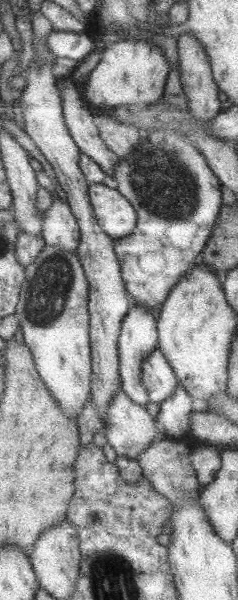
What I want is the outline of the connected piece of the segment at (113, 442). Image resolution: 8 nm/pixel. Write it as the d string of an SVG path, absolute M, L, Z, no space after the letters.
M123 387L113 397L107 421L110 445L120 457L139 460L163 437L158 419L149 413L148 407L133 401Z

